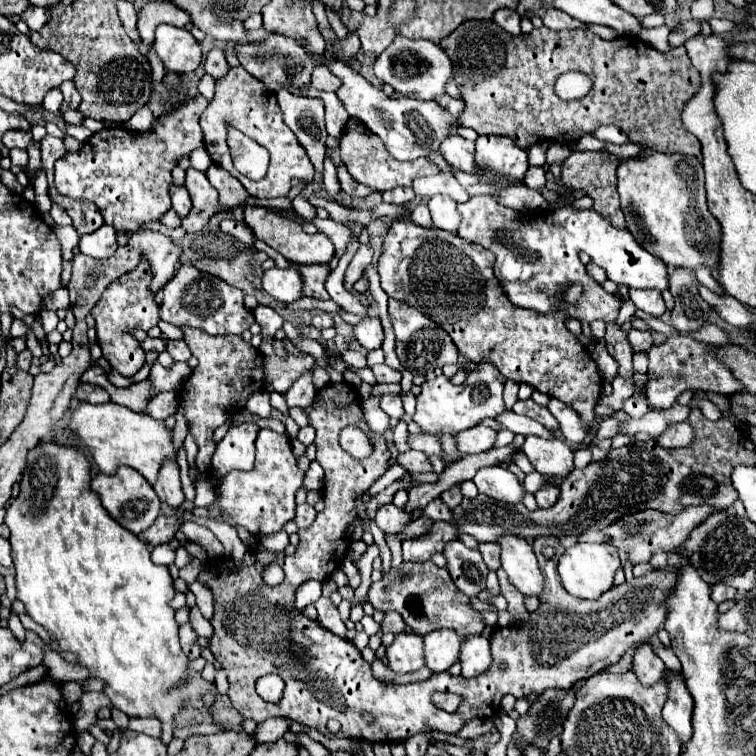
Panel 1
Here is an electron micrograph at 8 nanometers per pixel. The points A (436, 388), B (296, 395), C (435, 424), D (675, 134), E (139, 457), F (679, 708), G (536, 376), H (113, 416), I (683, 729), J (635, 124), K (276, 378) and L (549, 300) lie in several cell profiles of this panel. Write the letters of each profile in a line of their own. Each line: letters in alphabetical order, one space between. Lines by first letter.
A C
B
D J
E H
F I
G
K
L

